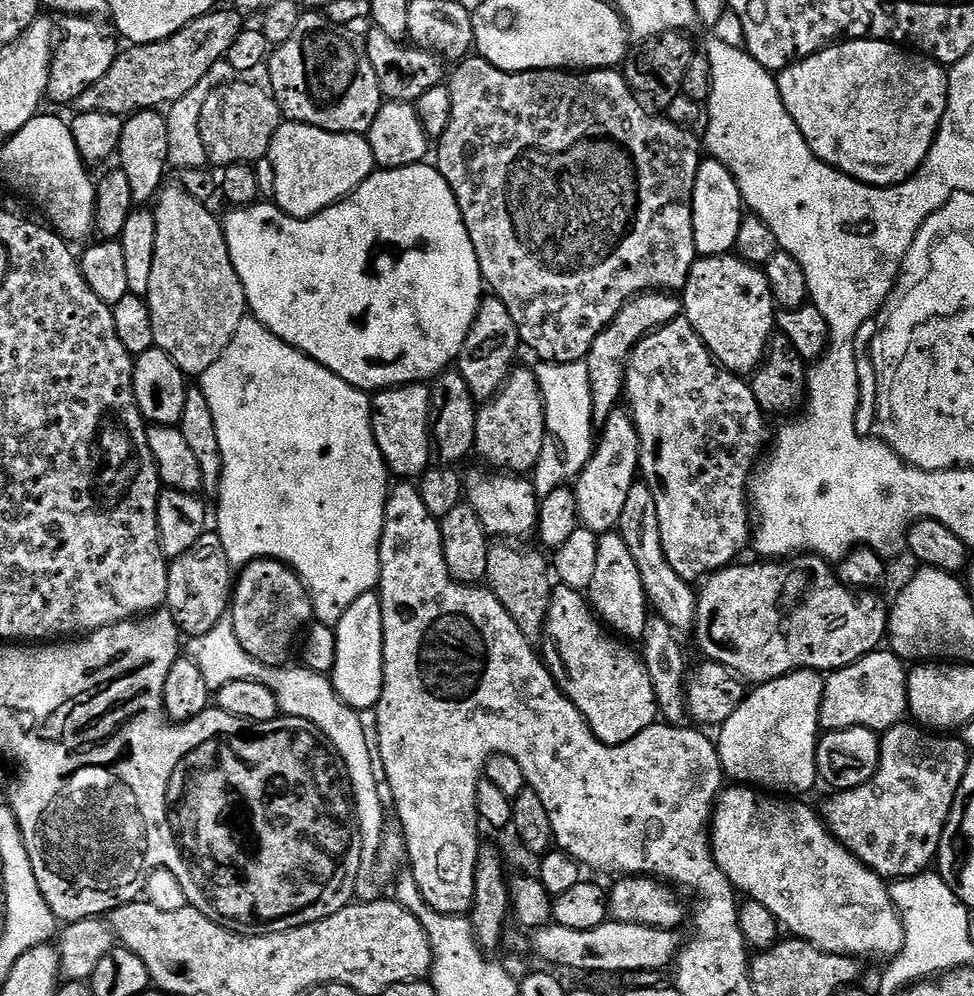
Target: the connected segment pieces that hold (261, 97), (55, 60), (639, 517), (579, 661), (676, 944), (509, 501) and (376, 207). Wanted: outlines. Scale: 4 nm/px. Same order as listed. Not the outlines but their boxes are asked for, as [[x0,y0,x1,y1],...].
[[201,84,282,169],[47,16,118,106],[618,482,697,618],[542,587,658,744],[530,919,682,973],[464,467,541,542],[222,163,486,394]]

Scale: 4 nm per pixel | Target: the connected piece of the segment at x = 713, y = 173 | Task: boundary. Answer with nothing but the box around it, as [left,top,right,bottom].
[692,158,746,256]

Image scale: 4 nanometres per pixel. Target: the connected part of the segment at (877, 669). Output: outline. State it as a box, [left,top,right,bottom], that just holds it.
[820,650,909,734]

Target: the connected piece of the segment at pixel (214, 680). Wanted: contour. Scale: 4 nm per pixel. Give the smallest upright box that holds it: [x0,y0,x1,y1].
[191,618,387,902]

